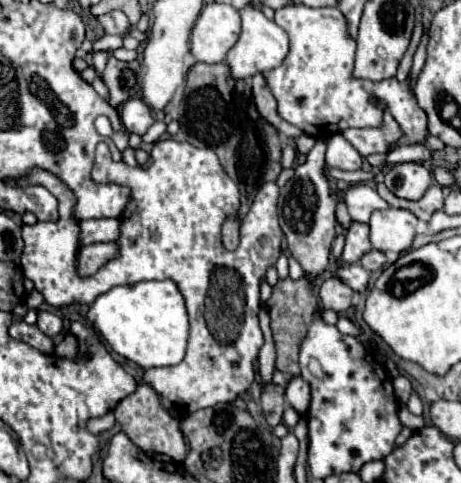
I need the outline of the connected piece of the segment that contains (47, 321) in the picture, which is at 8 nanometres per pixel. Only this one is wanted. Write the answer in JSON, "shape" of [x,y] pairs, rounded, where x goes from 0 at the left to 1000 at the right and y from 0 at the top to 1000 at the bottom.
{"shape":[[[85,646],[85,658],[80,658],[80,675],[89,687],[98,687],[102,696],[124,696],[137,679],[137,667],[128,654],[111,650],[111,646]]]}

